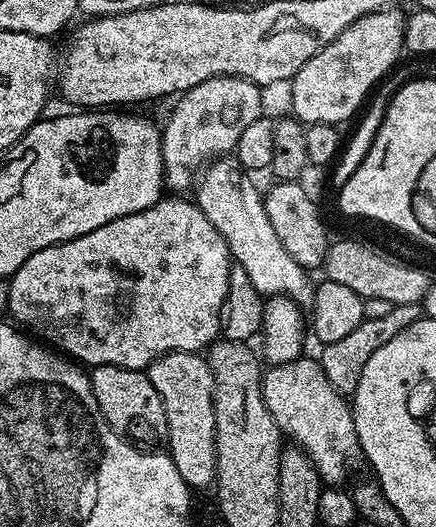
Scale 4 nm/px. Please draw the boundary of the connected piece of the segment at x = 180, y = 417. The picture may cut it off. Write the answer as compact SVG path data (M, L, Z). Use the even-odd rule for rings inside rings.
M172 351L168 355L159 355L148 368L146 374L150 385L158 389L162 397L162 409L166 413L166 454L172 458L174 465L186 481L189 489L196 487L211 488L216 482L216 430L214 429L214 377L203 354L195 351Z

